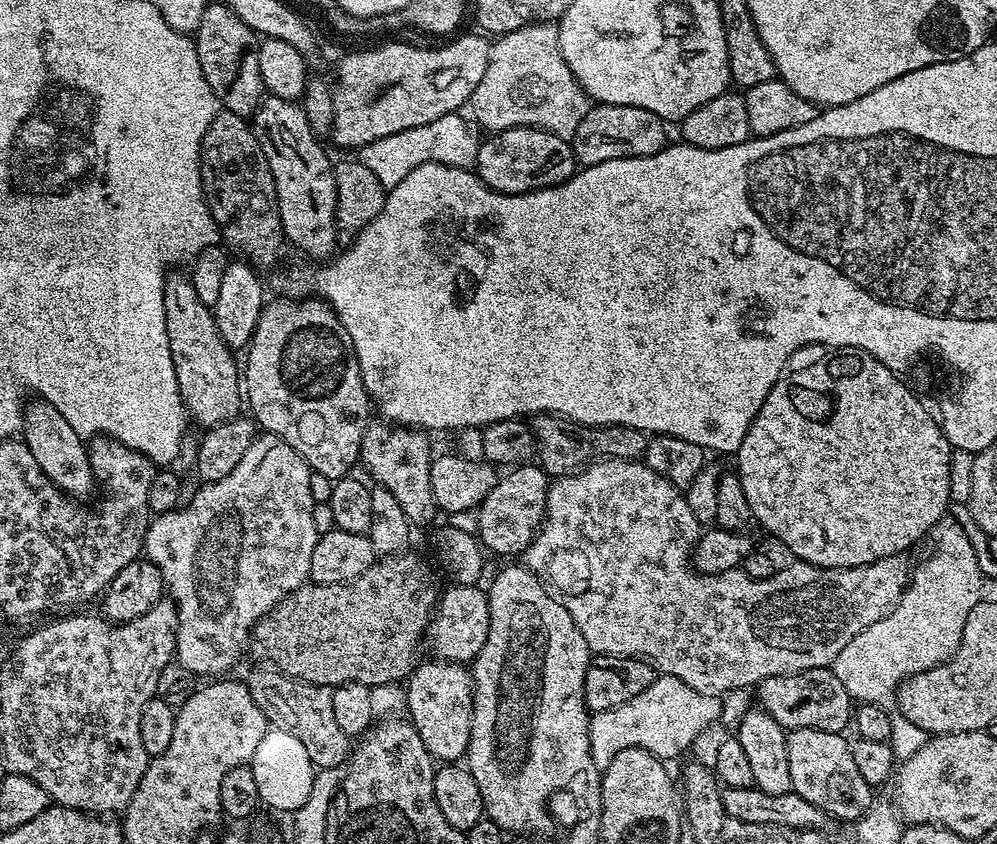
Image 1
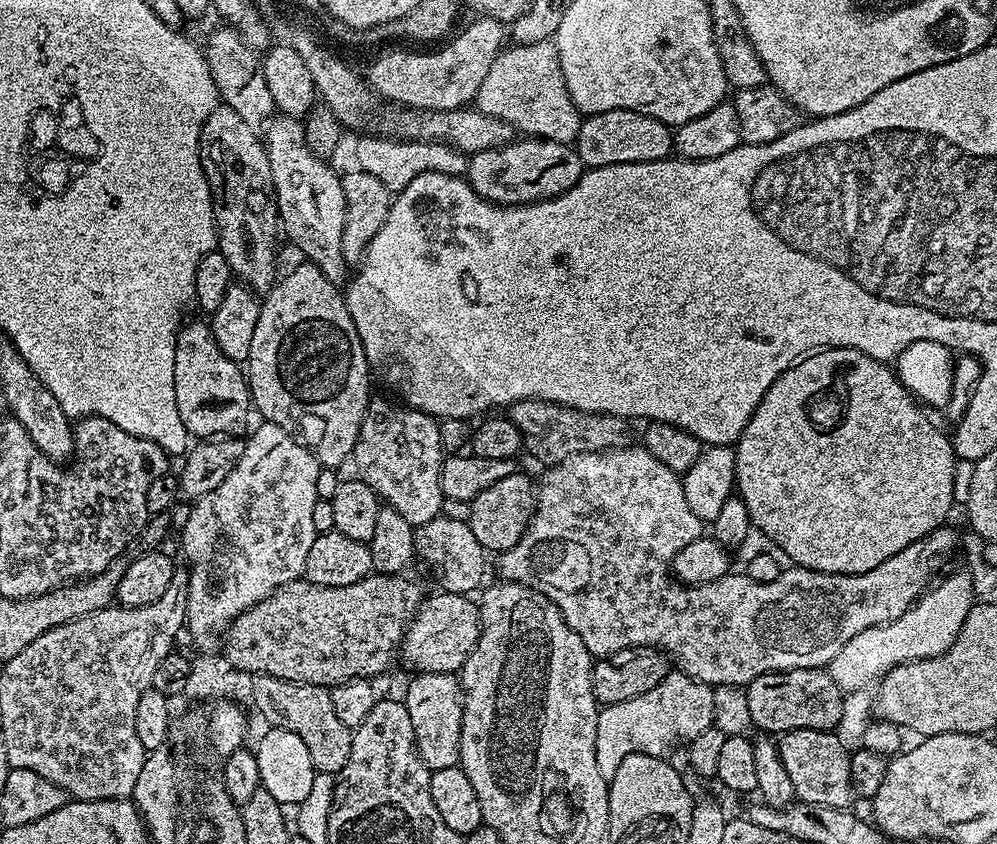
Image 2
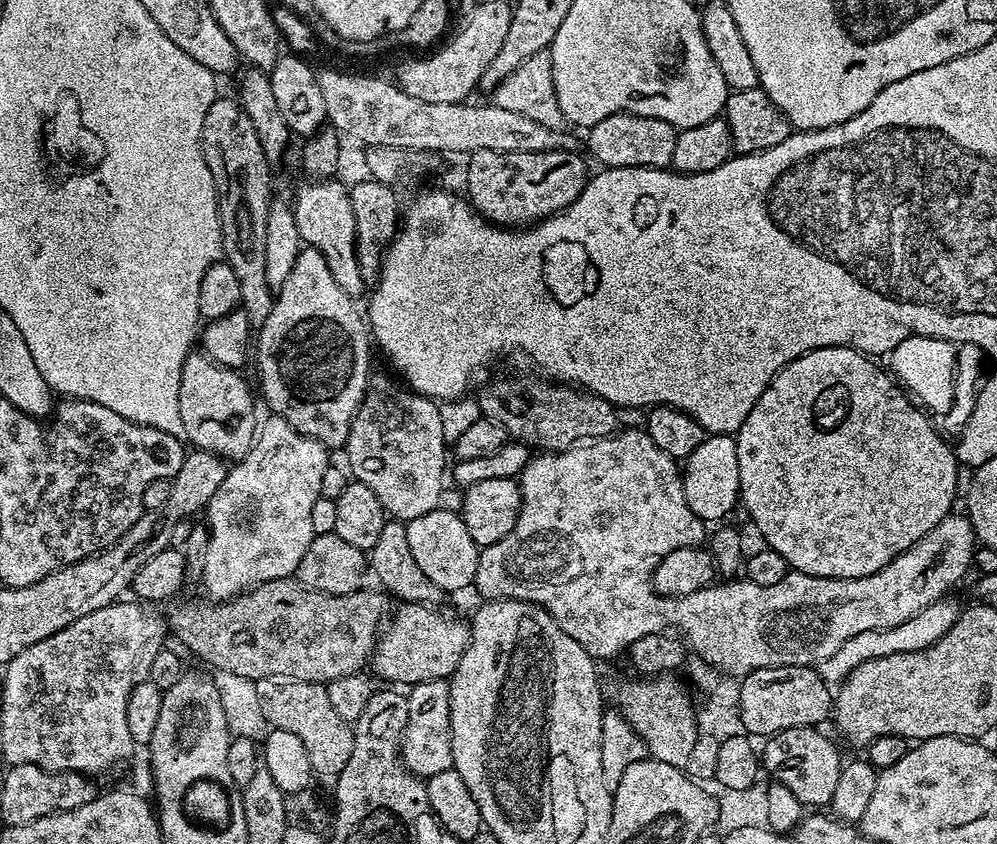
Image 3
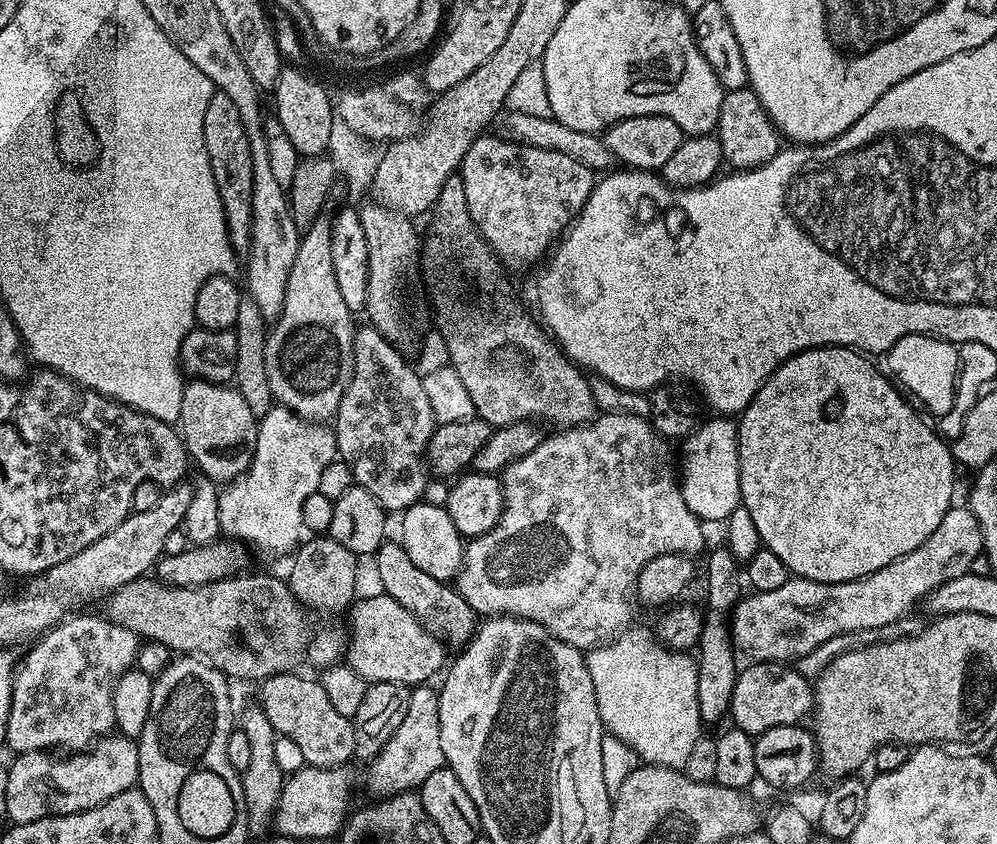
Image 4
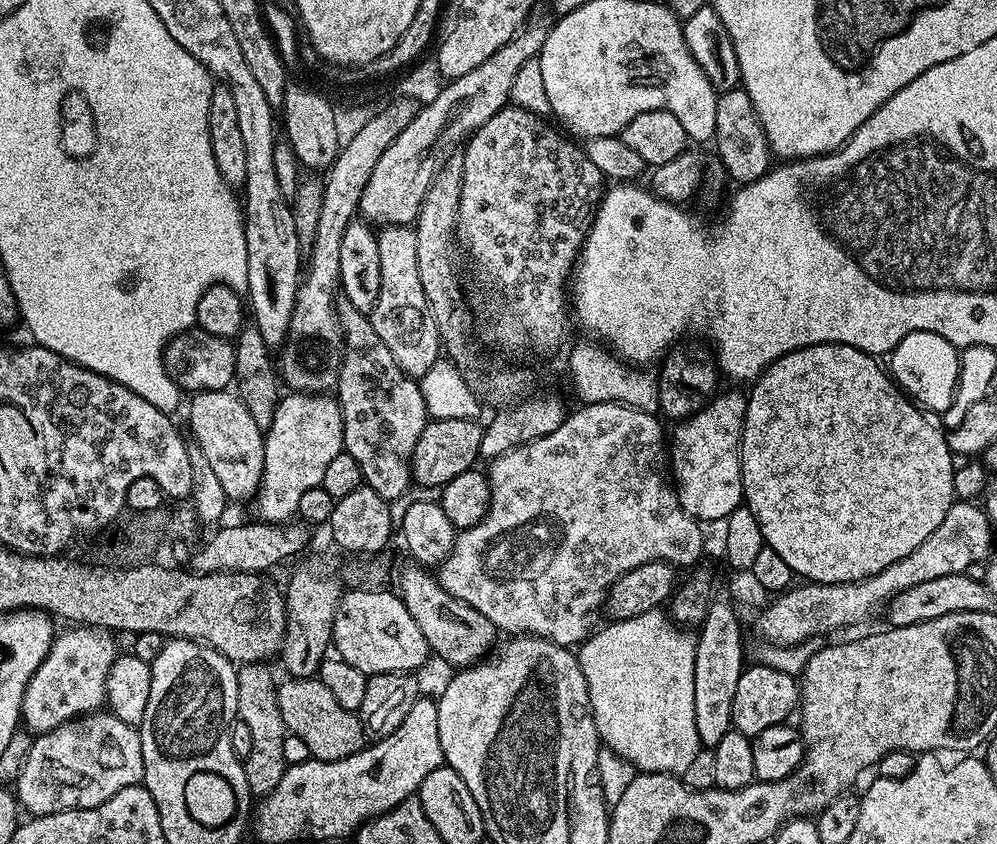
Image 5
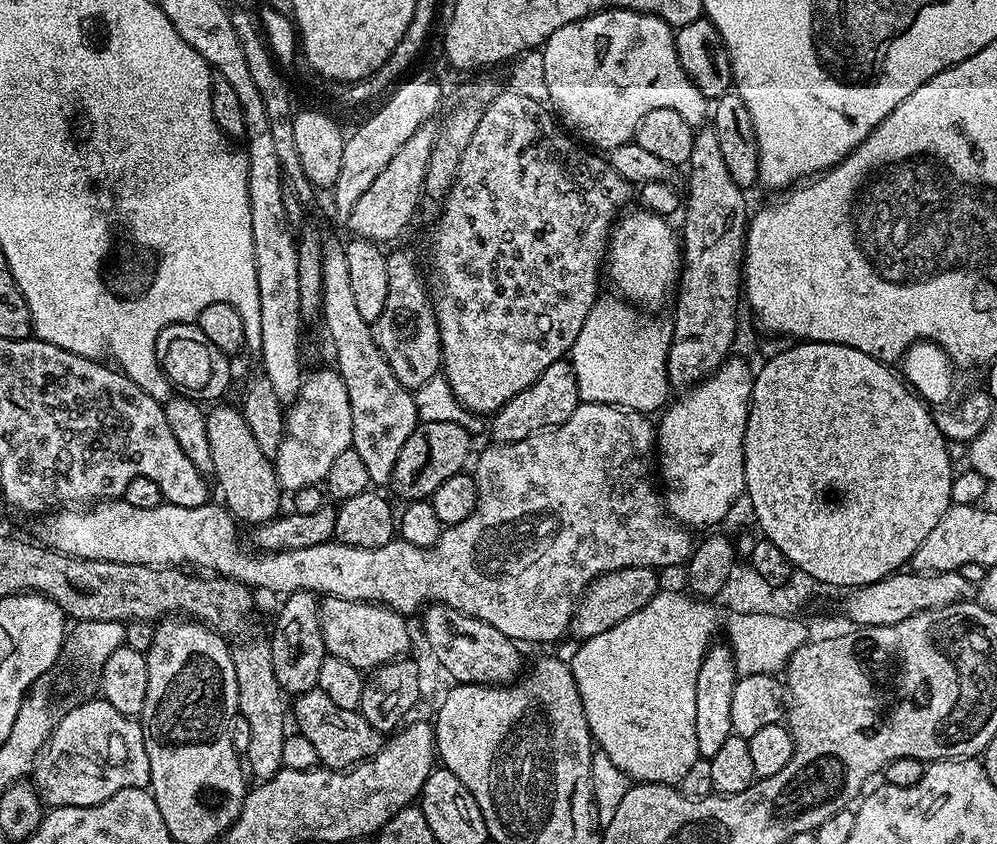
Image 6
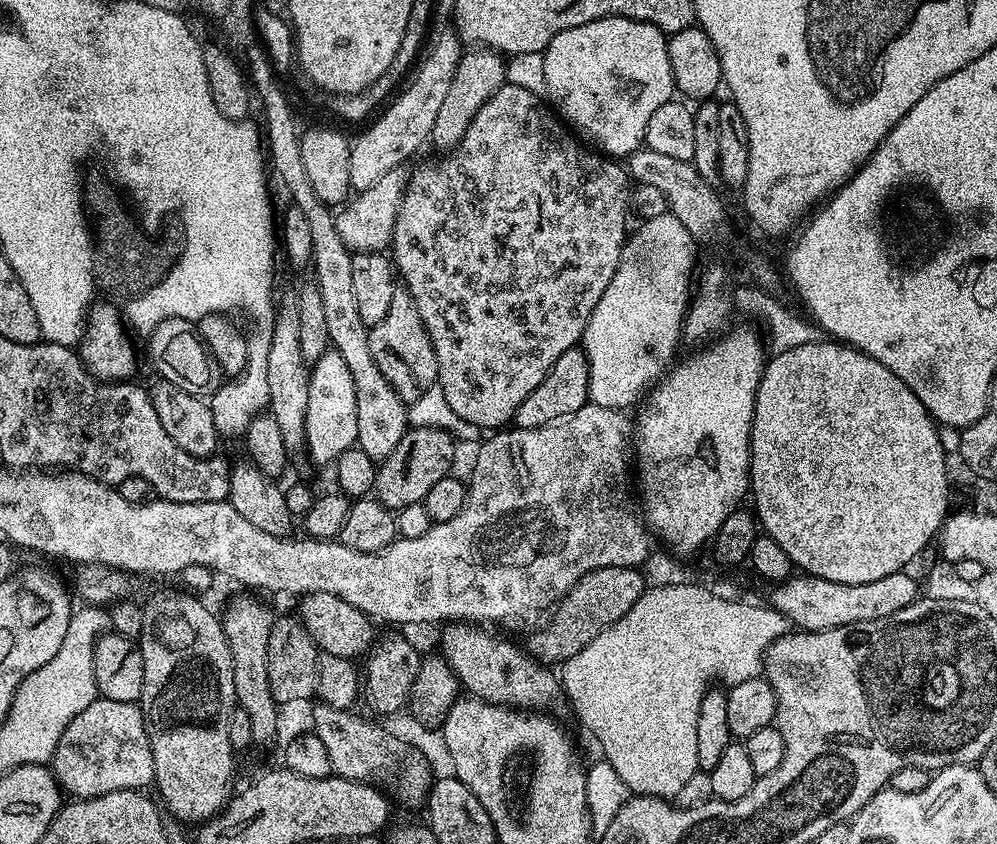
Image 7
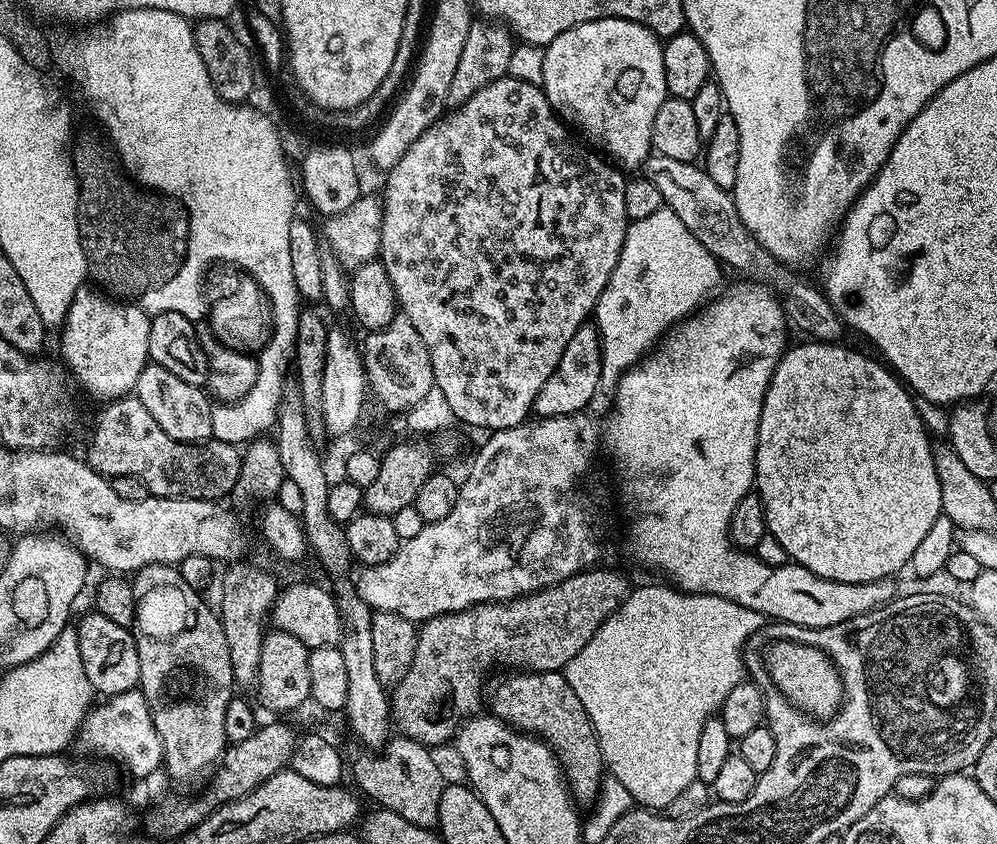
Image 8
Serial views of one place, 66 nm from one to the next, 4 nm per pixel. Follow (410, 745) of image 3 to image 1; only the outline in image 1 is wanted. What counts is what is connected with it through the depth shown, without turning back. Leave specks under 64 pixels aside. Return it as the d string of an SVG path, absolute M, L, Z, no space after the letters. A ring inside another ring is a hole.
M432 658L429 661L429 664L417 663L406 681L406 712L422 738L422 746L426 746L433 761L460 762L465 759L470 742L472 674L463 664L449 664L448 661L439 658Z

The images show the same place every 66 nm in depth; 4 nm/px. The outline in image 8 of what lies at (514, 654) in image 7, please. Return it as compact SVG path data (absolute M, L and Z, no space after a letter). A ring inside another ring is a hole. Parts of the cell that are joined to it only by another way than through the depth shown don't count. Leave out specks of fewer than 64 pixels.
M516 670L512 676L504 676L492 688L492 693L487 693L486 704L490 707L491 715L503 720L511 728L529 734L535 734L552 747L556 759L560 761L560 771L564 774L564 780L568 784L568 791L577 805L591 805L600 792L600 783L604 781L606 769L604 759L600 753L600 743L596 737L594 726L582 706L578 702L578 694L570 690L570 682L566 682L563 671L558 672L529 672L527 670Z

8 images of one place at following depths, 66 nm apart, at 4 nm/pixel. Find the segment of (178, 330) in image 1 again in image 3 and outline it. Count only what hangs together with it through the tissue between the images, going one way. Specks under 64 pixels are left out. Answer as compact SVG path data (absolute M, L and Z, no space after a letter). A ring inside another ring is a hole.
M200 350L193 351L184 359L178 386L178 414L183 435L186 440L188 435L187 443L192 443L193 449L212 452L221 458L243 458L252 448L252 441L255 440L258 431L258 419L256 420L256 408L252 405L252 396L248 393L248 384L240 375L235 368L224 368L215 364Z

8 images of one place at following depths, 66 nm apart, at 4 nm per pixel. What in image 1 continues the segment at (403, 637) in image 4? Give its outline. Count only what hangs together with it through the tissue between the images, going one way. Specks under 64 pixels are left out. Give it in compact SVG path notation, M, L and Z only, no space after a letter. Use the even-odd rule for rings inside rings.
M453 583L439 593L438 603L432 613L432 619L426 633L426 644L432 647L431 655L449 664L467 665L486 646L486 634L490 634L490 606L488 594L477 585Z

